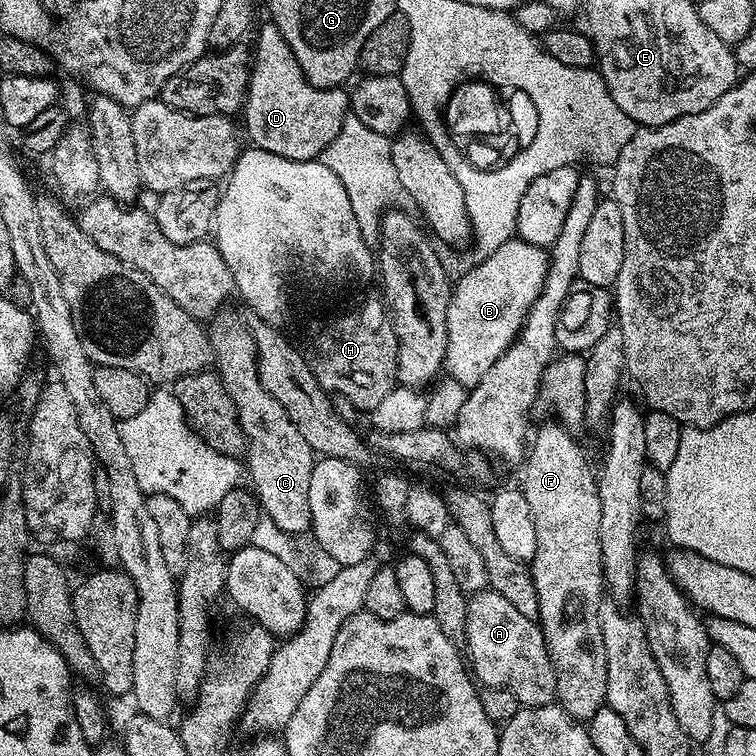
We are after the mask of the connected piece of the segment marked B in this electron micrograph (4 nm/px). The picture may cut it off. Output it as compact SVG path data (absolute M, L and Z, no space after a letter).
M513 238L498 246L498 250L494 250L489 256L476 262L480 264L474 265L457 284L455 281L446 310L448 345L444 355L444 368L447 375L462 382L464 388L473 388L475 384L482 382L482 374L486 374L486 370L490 370L490 366L494 366L494 362L502 358L504 351L515 342L520 327L546 282L548 257L549 253L545 249L527 244L525 240Z

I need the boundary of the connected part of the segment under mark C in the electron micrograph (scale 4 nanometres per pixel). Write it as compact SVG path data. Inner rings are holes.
M224 310L211 321L207 334L212 343L215 371L238 410L238 422L244 431L248 456L246 476L252 479L251 487L260 501L263 515L272 519L274 525L284 532L307 533L312 527L310 474L317 462L310 442L306 442L298 426L290 422L290 414L282 410L278 398L274 398L274 394L262 386L256 365L256 340L252 337L249 325L244 325L234 313Z

